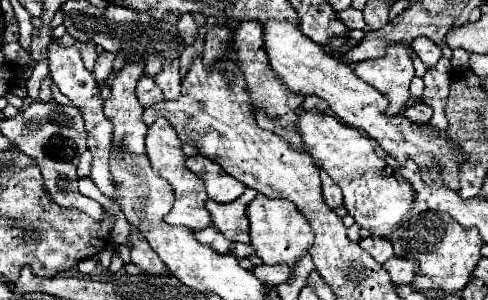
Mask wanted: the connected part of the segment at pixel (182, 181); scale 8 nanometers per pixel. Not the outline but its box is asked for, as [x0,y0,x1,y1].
[146,119,212,231]

